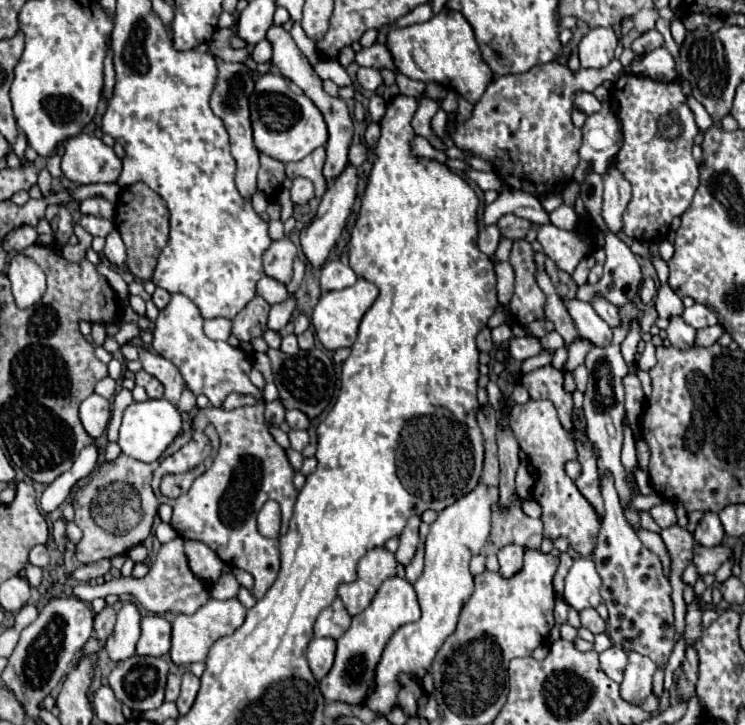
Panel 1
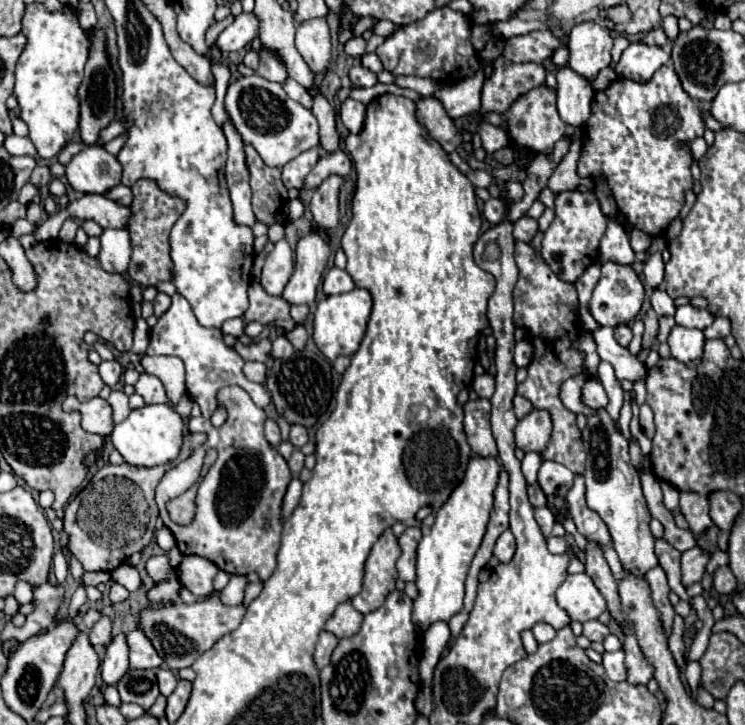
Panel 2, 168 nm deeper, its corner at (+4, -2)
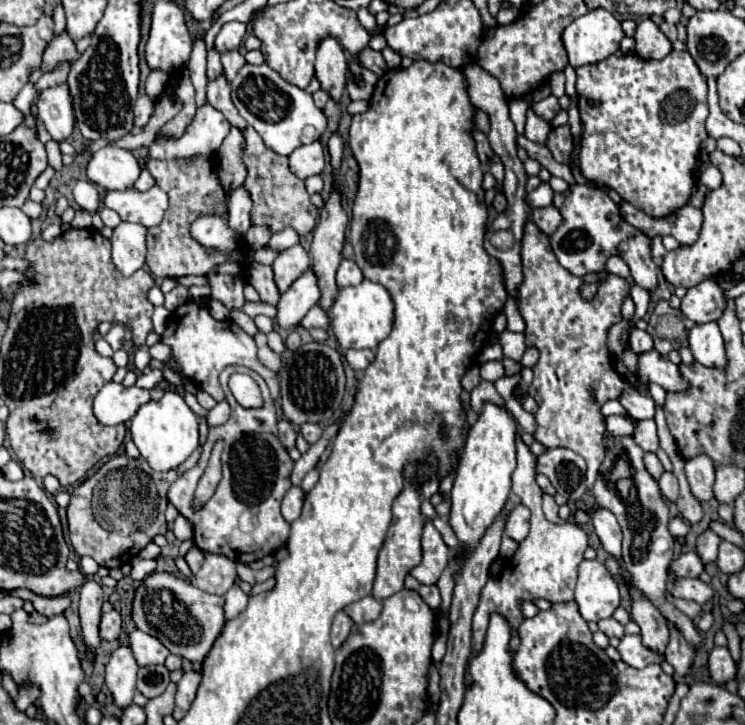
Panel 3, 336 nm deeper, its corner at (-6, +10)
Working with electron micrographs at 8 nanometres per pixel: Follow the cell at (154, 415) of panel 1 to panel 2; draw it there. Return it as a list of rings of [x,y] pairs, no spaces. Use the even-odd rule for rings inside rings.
[[[150,404],[132,410],[124,422],[116,424],[110,434],[110,442],[128,464],[158,466],[174,460],[180,454],[182,436],[184,436],[184,420],[180,418],[180,414],[170,404]]]

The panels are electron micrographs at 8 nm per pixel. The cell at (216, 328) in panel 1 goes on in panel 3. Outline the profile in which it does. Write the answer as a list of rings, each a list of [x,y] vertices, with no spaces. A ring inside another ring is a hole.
[[[246,302],[246,304],[242,306],[242,310],[244,310],[250,318],[254,318],[254,316],[258,316],[258,314],[266,314],[266,316],[274,318],[274,312],[276,312],[276,308],[270,306],[270,304],[266,304],[266,302]]]

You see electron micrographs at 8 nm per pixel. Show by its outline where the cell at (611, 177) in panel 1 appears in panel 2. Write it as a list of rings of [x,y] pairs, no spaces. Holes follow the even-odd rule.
[[[608,216],[608,226],[600,240],[598,260],[602,264],[608,260],[616,260],[618,264],[632,264],[632,260],[634,260],[634,250],[630,248],[630,242],[628,242],[628,232],[612,216]]]

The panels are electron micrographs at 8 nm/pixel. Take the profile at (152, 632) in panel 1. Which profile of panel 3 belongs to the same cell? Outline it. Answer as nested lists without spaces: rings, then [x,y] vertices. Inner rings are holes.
[[[134,630],[130,632],[130,648],[138,662],[138,666],[152,666],[152,664],[164,664],[166,656],[170,654],[168,648],[156,640],[154,636]]]

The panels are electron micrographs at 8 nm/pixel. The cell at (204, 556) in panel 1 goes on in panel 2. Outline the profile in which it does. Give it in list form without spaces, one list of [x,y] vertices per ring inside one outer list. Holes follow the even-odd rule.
[[[190,554],[182,558],[180,564],[180,582],[184,584],[184,588],[188,588],[192,594],[196,596],[206,596],[210,594],[212,588],[212,580],[216,576],[218,568],[216,564],[212,564],[210,560]]]

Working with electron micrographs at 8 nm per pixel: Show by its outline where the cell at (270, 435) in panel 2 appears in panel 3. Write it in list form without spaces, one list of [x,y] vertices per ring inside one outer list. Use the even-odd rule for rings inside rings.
[[[282,420],[282,422],[278,424],[278,438],[280,438],[280,442],[282,442],[282,446],[284,446],[286,450],[294,448],[294,444],[296,444],[296,430],[292,428],[290,422]]]

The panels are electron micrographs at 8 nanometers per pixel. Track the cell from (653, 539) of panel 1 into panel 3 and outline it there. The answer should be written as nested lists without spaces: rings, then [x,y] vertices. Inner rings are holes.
[[[670,628],[670,644],[664,656],[666,656],[666,662],[670,662],[676,674],[680,676],[686,676],[694,662],[694,650],[686,644],[686,640],[682,640],[680,632],[674,632],[674,628]]]

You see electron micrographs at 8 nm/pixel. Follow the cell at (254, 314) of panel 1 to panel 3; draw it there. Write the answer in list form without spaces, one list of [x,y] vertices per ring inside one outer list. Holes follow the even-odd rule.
[[[252,262],[248,266],[248,270],[246,270],[246,280],[256,288],[256,292],[260,294],[262,302],[268,302],[272,306],[278,304],[280,292],[278,292],[278,288],[274,284],[274,276],[272,276],[272,268],[270,266]]]

